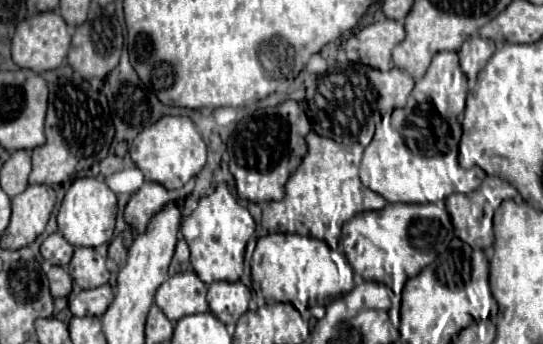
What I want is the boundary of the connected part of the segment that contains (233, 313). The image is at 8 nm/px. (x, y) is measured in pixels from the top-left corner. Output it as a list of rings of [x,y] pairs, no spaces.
[[[215,281],[209,285],[207,291],[207,303],[211,313],[221,319],[225,325],[235,325],[237,319],[247,311],[251,293],[249,289],[237,281]]]

